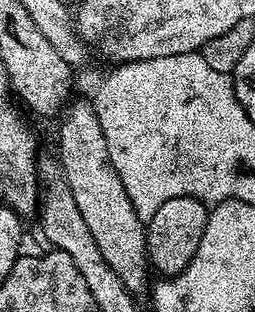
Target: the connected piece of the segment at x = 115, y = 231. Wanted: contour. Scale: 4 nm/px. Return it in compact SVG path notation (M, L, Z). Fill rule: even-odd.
M88 98L75 99L60 116L59 170L75 197L75 205L79 205L79 213L83 213L83 221L87 221L87 229L91 229L91 237L95 237L95 245L99 245L99 253L103 253L103 261L115 269L119 281L129 292L139 293L145 287L145 278L151 275L145 253L145 223L135 213L131 197L127 197L127 189L123 189L123 181L119 181L115 165L111 165L107 141L103 141L103 129L92 102Z

